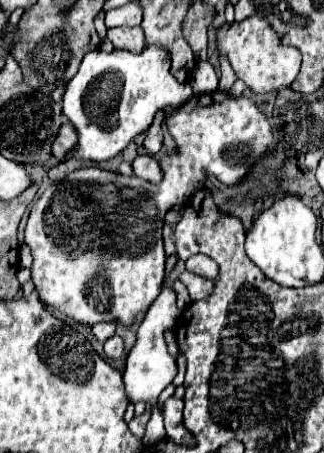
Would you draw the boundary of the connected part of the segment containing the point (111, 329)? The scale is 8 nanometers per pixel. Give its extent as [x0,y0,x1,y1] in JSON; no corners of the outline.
[91,323,115,343]

